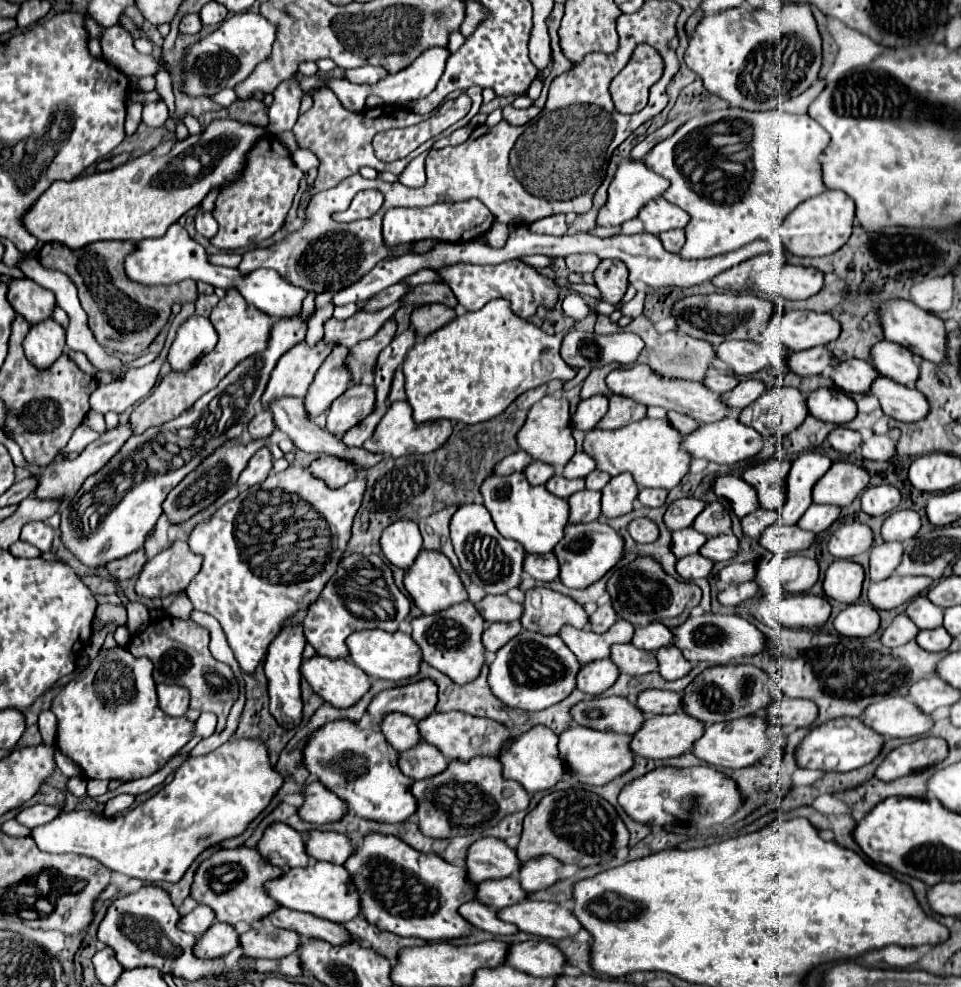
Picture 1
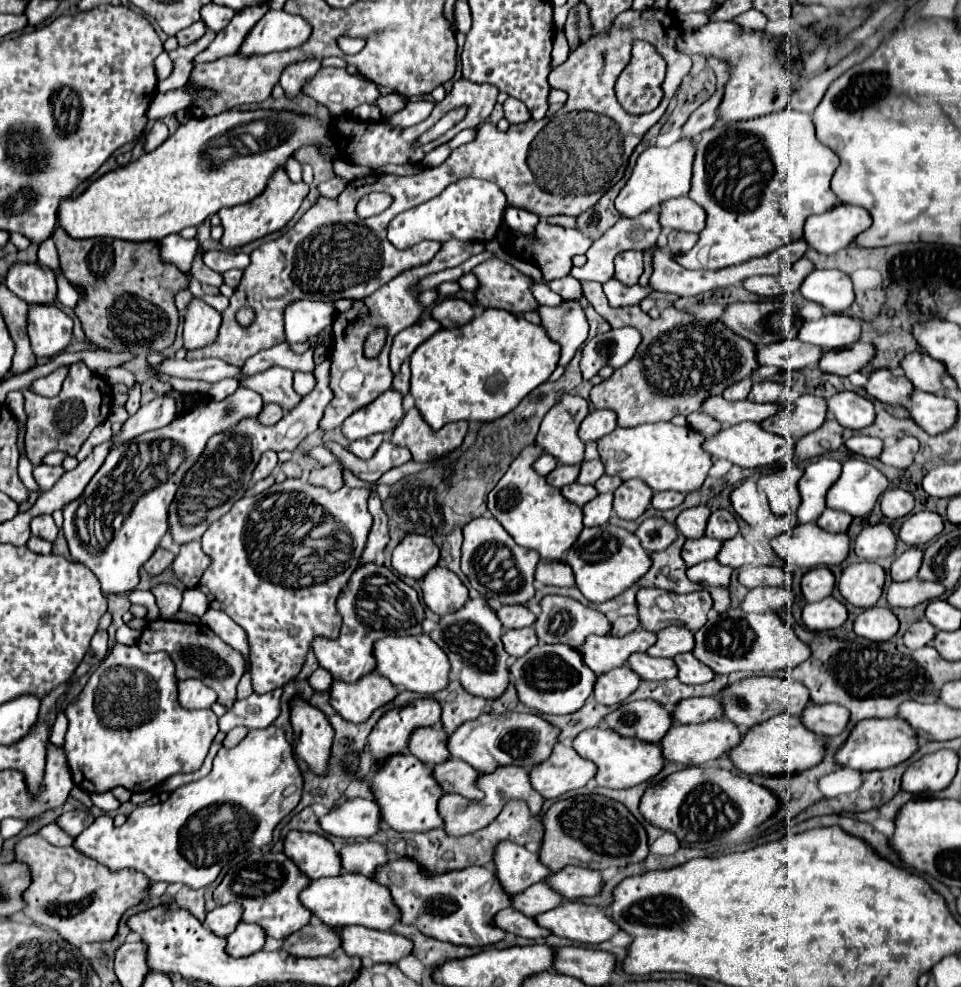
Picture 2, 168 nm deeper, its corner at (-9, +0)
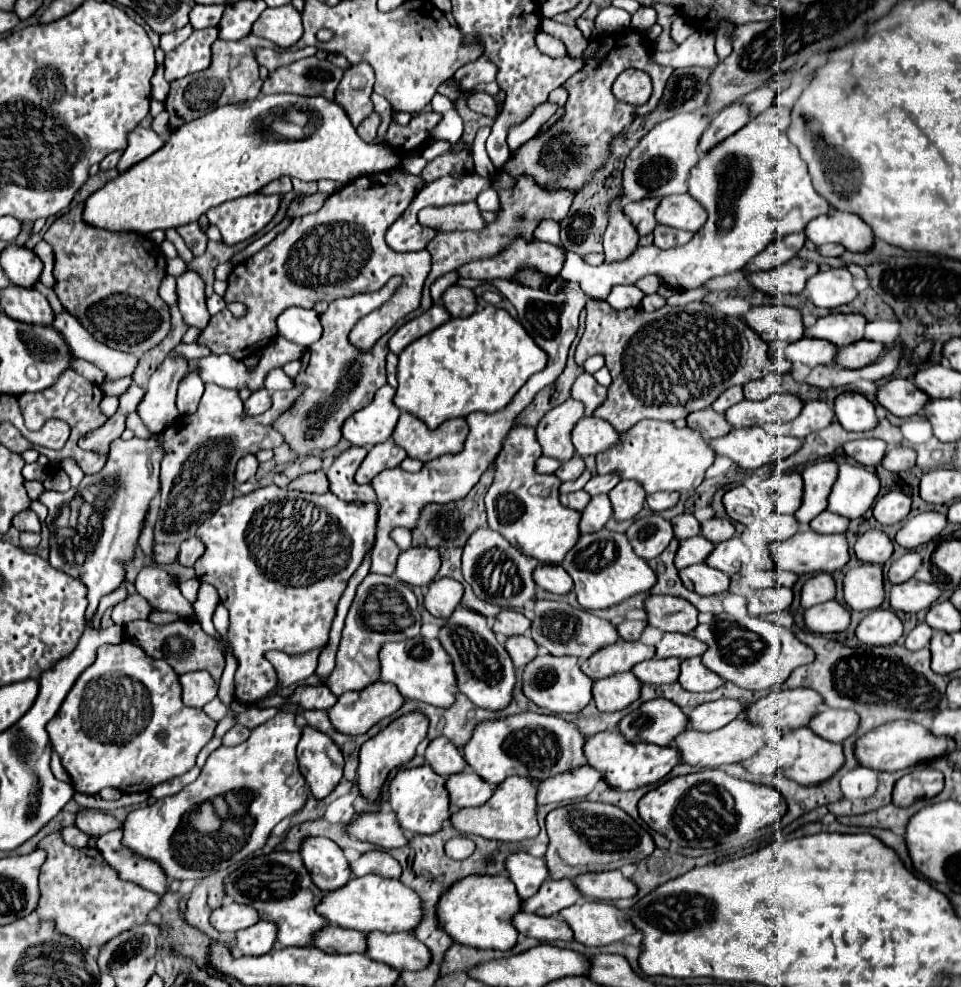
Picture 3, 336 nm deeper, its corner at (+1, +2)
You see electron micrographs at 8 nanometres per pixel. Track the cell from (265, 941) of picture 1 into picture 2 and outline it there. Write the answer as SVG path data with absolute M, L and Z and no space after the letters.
M311 922L307 928L301 928L299 932L293 932L283 940L283 950L291 952L293 956L303 958L317 958L317 956L331 956L339 948L339 936L335 934L335 928L325 926L321 922Z

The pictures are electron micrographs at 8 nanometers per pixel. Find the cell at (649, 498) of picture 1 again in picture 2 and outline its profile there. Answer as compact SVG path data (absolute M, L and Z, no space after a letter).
M671 490L655 492L653 500L651 500L651 506L655 510L669 510L669 508L679 506L683 500L685 500L685 494L681 494L681 492L671 492Z

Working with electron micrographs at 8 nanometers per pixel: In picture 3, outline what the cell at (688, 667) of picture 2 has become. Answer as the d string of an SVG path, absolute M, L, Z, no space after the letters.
M697 656L697 658L683 660L679 684L689 692L711 692L711 690L723 686L725 680L721 676L717 676L715 672L707 670L703 666L701 658Z

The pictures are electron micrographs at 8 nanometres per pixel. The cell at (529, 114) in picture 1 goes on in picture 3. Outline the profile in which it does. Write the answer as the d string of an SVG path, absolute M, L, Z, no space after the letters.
M473 92L467 96L467 106L477 112L477 114L483 114L483 116L489 116L489 118L495 118L497 116L497 106L493 102L495 98L489 96L487 92Z

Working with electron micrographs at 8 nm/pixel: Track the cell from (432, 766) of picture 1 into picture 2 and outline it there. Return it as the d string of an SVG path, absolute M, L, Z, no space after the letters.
M447 758L443 764L431 766L431 770L433 770L433 778L439 782L439 786L445 792L459 792L469 800L483 798L483 792L477 790L475 786L479 772L475 772L475 768L471 768L467 762L457 758Z

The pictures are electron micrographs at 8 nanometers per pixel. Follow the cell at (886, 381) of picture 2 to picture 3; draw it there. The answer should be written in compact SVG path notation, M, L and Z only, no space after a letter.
M895 378L889 380L885 386L879 386L877 400L891 414L899 418L907 418L919 414L931 398L923 390L917 390L917 386L911 380Z

